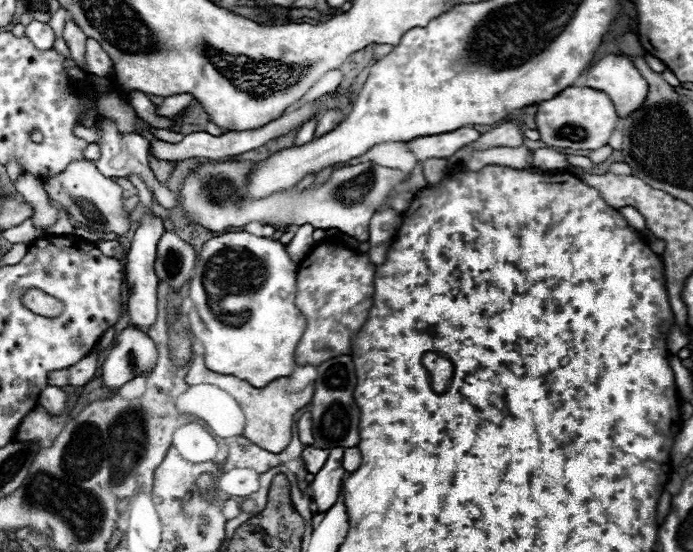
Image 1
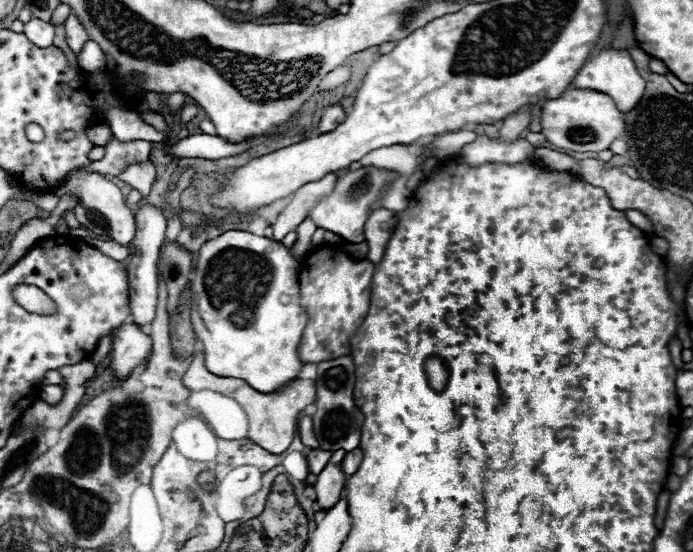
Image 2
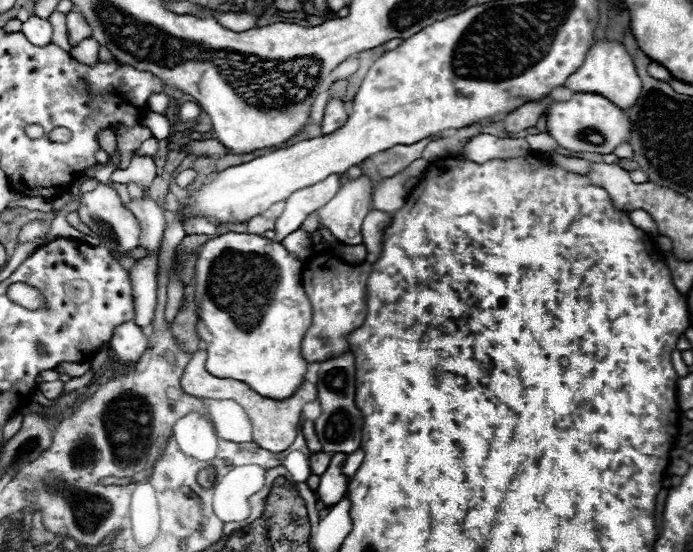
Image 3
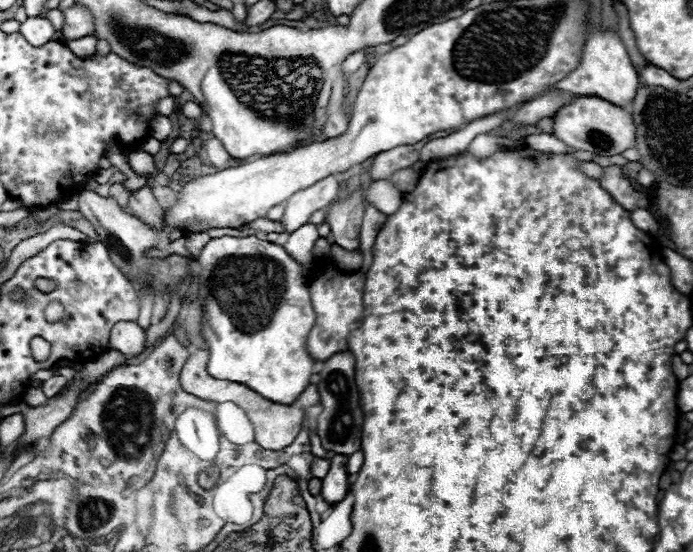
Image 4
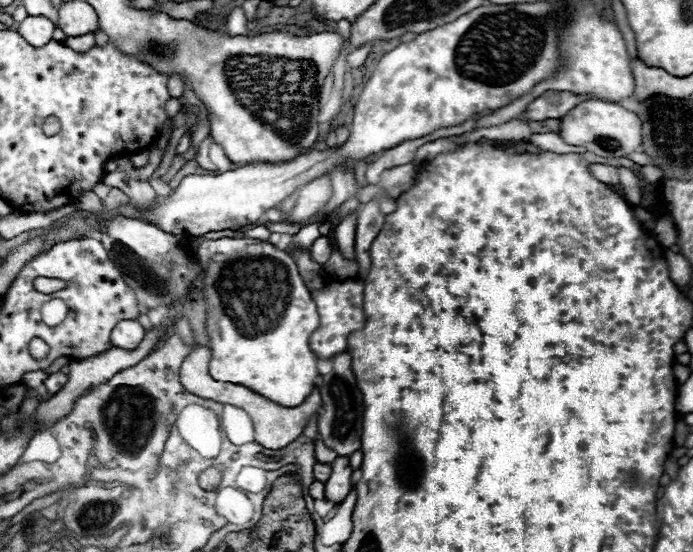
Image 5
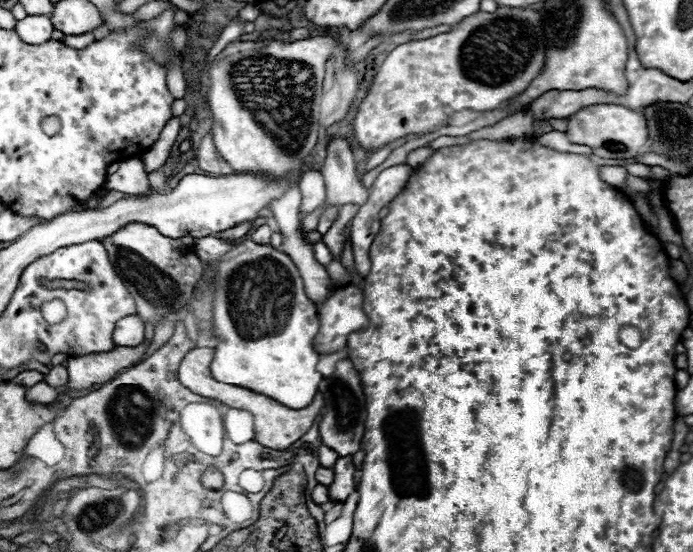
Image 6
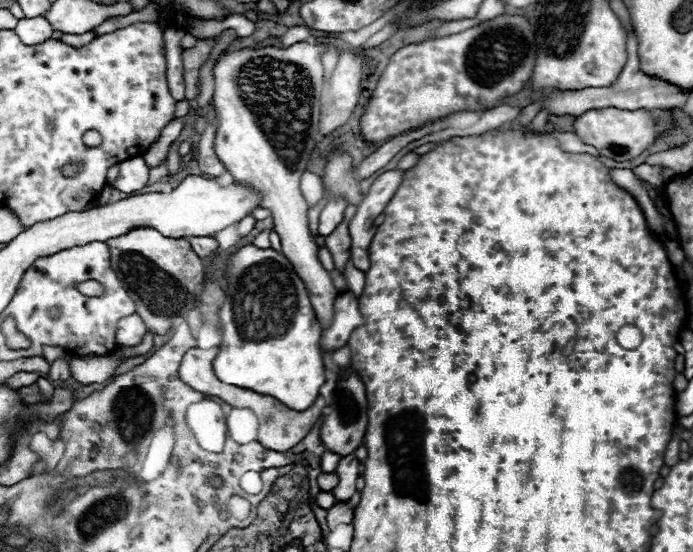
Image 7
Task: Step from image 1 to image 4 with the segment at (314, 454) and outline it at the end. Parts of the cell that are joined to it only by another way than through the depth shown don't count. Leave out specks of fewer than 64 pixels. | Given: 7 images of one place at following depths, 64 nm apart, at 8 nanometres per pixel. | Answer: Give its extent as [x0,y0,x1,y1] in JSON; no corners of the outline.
[312,458,330,478]

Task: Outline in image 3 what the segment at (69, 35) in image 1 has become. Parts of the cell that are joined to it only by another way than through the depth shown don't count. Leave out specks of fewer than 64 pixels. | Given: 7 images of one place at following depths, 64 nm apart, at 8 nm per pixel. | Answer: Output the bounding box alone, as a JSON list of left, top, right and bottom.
[66,10,92,46]

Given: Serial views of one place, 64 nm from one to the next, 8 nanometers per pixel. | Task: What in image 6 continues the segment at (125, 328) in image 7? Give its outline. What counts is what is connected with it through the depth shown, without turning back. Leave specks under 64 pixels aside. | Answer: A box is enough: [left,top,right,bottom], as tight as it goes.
[112,316,144,346]

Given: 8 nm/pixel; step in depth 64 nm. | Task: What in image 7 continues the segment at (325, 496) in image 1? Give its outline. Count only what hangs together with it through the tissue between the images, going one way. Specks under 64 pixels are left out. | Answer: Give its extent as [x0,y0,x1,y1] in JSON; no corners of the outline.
[332,454,360,502]

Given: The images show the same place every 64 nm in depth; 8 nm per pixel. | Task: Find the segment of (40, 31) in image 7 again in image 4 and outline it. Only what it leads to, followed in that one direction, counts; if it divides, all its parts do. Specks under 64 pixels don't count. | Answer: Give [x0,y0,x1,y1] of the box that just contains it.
[20,16,54,46]

